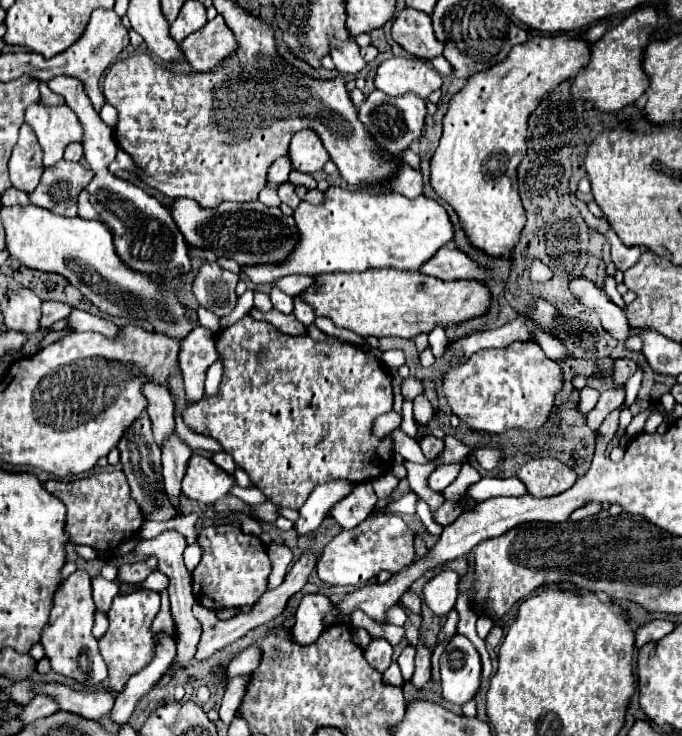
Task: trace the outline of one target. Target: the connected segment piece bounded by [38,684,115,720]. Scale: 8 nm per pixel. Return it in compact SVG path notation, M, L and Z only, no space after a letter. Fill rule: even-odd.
M42 684L38 686L38 694L54 694L60 702L60 710L74 712L82 718L98 720L106 716L114 704L114 694L110 690L74 690L64 684Z

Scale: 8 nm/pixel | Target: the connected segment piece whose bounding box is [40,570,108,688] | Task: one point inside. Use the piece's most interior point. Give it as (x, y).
(73, 651)

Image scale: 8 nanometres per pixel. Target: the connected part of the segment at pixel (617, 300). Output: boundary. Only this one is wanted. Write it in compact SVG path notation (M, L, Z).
M607 276L605 279L604 291L606 292L608 298L612 300L617 306L624 309L626 307L622 295L616 289L617 283L615 279L611 276Z

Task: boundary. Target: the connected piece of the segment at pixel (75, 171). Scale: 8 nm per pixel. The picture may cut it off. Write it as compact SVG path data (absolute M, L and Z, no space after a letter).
M62 158L54 166L44 168L40 184L30 194L30 202L40 208L46 208L54 214L60 214L60 216L76 216L76 198L82 192L82 188L90 182L90 178L92 178L90 170L84 168L80 162L70 162L70 160Z

